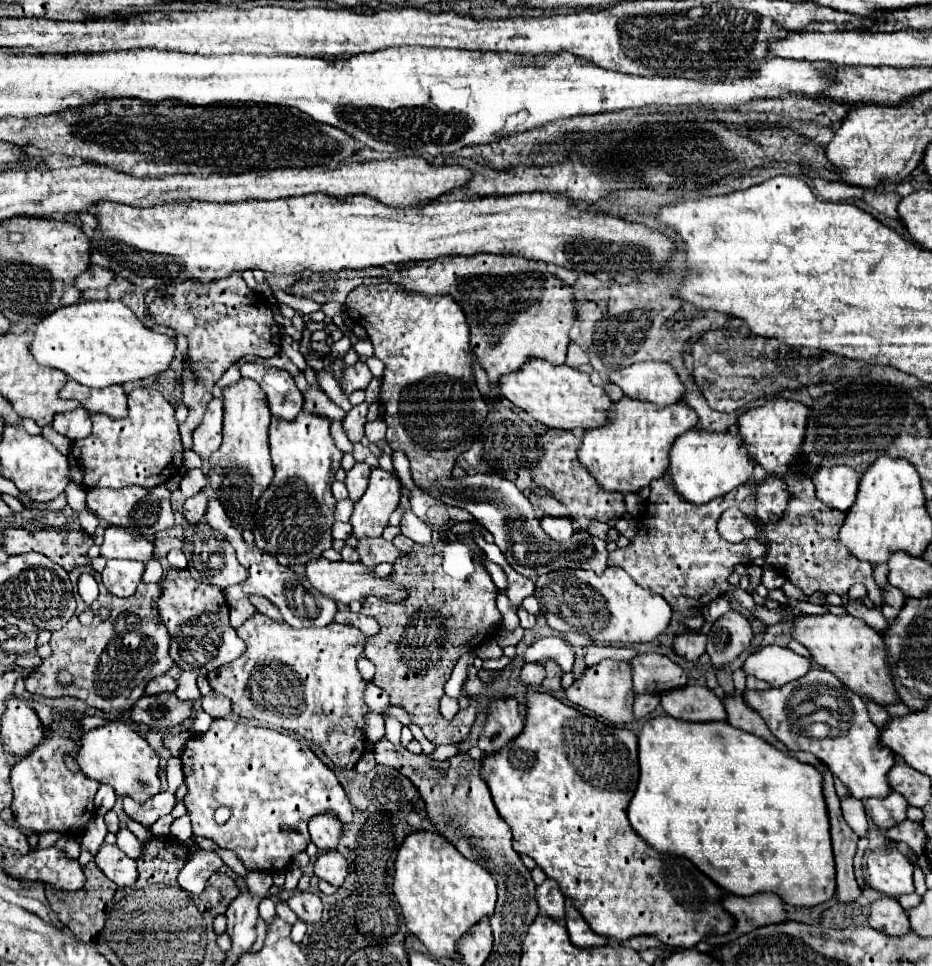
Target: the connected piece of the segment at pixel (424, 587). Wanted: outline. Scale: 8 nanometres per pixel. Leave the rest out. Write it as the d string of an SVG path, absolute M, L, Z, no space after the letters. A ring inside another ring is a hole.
M472 534L458 536L454 542L438 540L428 546L414 544L392 572L394 582L410 586L408 602L396 604L366 598L360 610L380 624L380 632L366 640L364 650L364 656L376 664L372 682L388 692L392 706L400 706L410 714L412 724L420 726L434 746L458 744L468 736L478 712L476 702L472 700L470 706L460 710L450 722L438 712L438 702L444 696L444 684L458 658L490 638L502 620L496 608L498 588L480 560L482 550L472 540Z

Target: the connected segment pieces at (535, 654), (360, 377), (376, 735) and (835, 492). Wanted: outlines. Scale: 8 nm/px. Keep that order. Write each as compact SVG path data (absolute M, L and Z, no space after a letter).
M540 638L532 646L528 646L522 654L524 662L556 660L564 672L572 670L574 658L576 658L576 654L574 654L572 646L562 638Z
M356 362L352 366L344 366L344 374L342 374L342 382L340 388L346 396L350 396L354 390L366 390L366 386L370 384L372 374L366 366L366 362Z
M370 712L370 714L368 714L368 730L366 730L366 732L368 732L368 740L370 740L372 744L380 742L380 740L386 736L382 716L378 716L378 714Z
M848 466L820 468L812 474L816 496L830 508L848 512L856 500L860 474Z

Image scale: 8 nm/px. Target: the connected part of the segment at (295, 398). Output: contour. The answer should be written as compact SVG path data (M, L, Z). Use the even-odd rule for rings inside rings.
M248 362L240 366L240 372L244 378L252 378L260 384L260 388L268 396L268 406L274 416L294 420L296 414L302 410L302 392L296 388L294 378L284 368Z

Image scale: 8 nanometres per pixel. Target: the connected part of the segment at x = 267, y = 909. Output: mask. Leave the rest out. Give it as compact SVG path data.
M264 898L260 902L260 918L266 922L266 926L272 924L272 920L276 918L276 910L274 910L274 902L270 898Z

